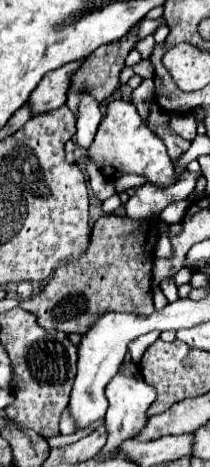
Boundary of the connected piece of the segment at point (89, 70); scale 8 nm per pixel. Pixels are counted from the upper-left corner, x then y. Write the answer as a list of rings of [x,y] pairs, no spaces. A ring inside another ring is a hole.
[[[135,29],[123,37],[123,41],[107,43],[87,57],[83,67],[75,73],[67,93],[67,107],[77,115],[79,93],[89,93],[97,101],[109,99],[119,87],[119,71],[125,65],[125,57],[135,47]]]

